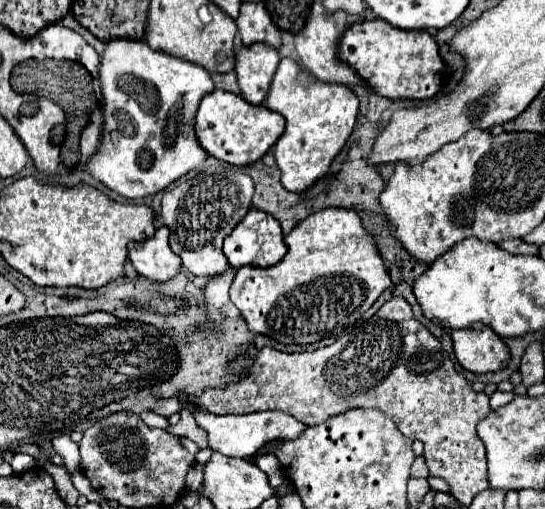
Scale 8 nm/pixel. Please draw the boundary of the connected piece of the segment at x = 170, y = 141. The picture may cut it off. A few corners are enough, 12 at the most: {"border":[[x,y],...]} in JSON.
{"border":[[110,39],[86,169],[142,199],[202,165],[210,73]]}

